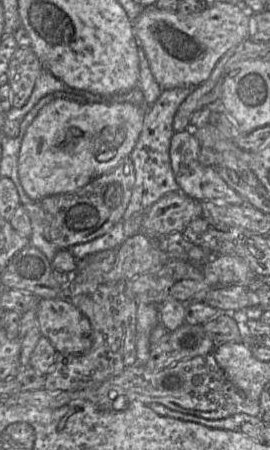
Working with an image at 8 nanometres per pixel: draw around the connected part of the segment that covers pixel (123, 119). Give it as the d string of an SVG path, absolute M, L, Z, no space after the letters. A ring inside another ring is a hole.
M55 99L29 125L18 155L18 176L33 201L73 192L130 157L142 131L146 110L130 103L83 103Z

